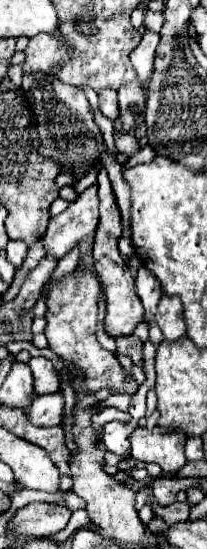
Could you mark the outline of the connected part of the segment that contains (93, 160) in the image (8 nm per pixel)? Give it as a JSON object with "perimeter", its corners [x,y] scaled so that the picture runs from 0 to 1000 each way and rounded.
{"perimeter":[[[116,133],[106,162],[184,217],[184,246],[203,257],[184,279],[203,286],[271,290],[300,301],[300,311],[338,311],[367,322],[415,319],[483,297],[483,268],[502,268],[502,253],[454,224],[444,195],[396,162],[309,155],[242,133]]]}

